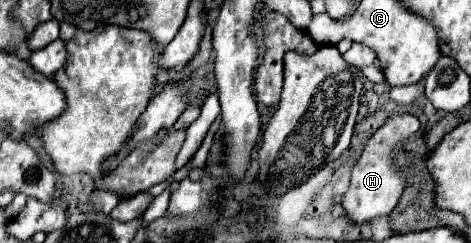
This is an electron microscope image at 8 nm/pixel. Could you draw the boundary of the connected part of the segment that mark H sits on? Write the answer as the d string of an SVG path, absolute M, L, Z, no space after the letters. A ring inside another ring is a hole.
M392 113L384 121L384 125L370 137L358 163L352 167L350 189L346 191L346 195L342 199L342 207L346 209L346 215L354 223L364 223L378 215L390 215L390 211L396 207L396 203L404 191L404 185L406 185L406 175L404 175L404 171L400 171L394 165L394 161L390 159L390 151L398 143L404 143L412 133L416 133L418 127L420 127L420 121L416 117L412 121L394 121L394 113Z

